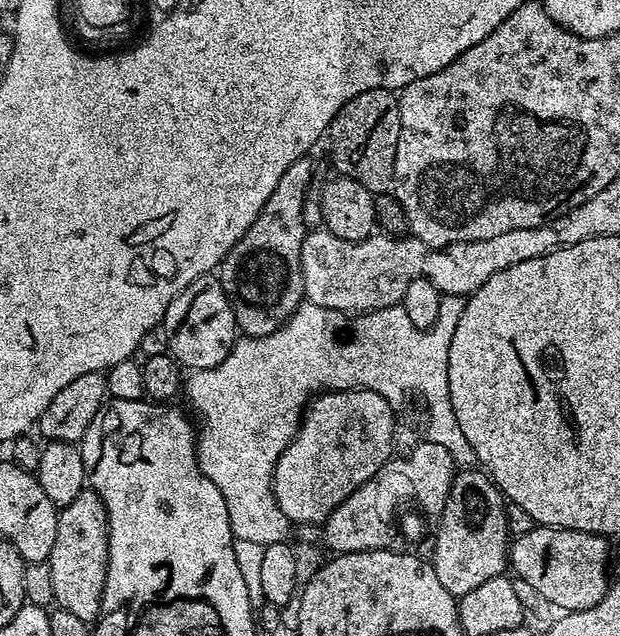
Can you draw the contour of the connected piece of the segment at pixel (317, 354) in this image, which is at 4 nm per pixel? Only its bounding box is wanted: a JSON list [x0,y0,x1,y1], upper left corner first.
[186,295,477,548]

